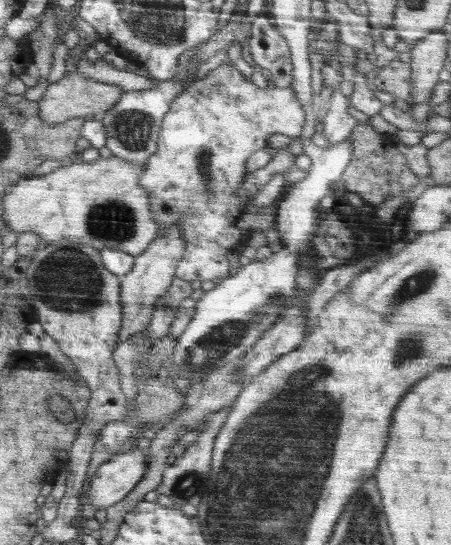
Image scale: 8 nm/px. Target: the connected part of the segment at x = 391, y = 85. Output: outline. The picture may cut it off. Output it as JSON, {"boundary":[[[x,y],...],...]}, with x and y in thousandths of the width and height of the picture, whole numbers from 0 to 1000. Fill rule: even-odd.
{"boundary":[[[876,108],[860,119],[836,127],[827,163],[858,167],[880,183],[911,187],[911,125],[909,117]]]}

